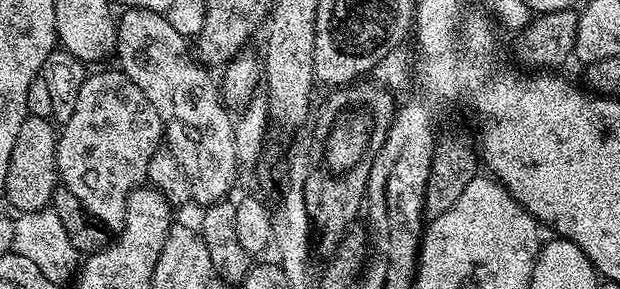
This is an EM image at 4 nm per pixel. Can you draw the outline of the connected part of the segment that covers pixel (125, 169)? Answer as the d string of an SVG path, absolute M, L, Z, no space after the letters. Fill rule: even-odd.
M119 68L89 73L78 92L74 116L63 123L56 139L59 181L109 231L118 232L126 220L130 192L147 179L147 164L164 138L164 121L142 88Z

